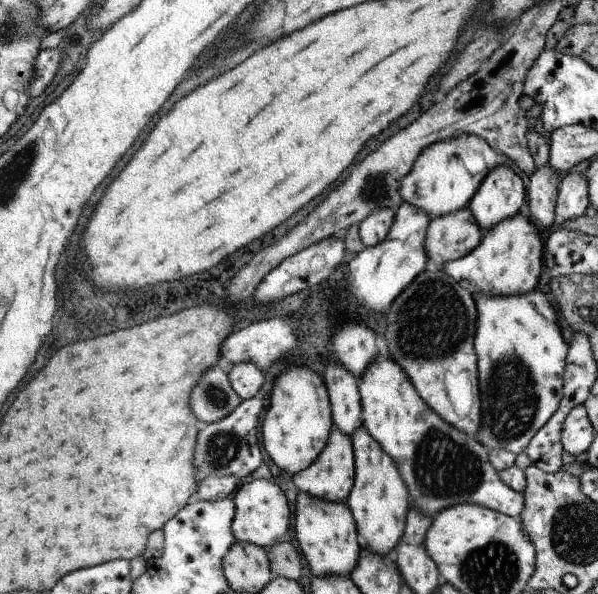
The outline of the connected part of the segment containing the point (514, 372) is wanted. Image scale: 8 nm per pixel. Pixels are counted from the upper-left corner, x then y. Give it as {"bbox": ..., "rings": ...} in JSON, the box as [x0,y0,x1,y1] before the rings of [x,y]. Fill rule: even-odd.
{"bbox":[473,288,569,456],"rings":[[[539,288],[529,293],[513,295],[473,294],[477,304],[477,332],[474,342],[478,353],[483,420],[476,438],[487,448],[509,450],[516,456],[524,452],[537,432],[557,412],[562,400],[562,374],[569,352],[562,330],[558,326],[556,310],[548,296]]]}

